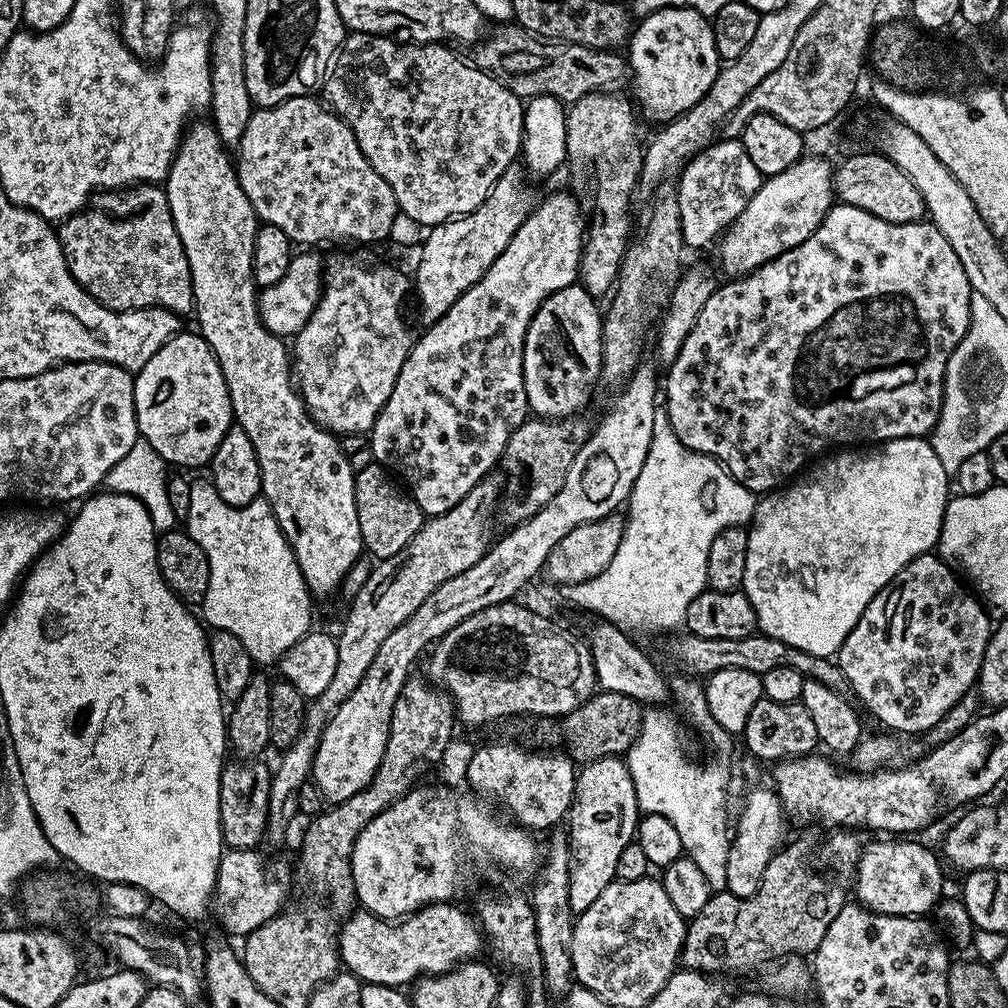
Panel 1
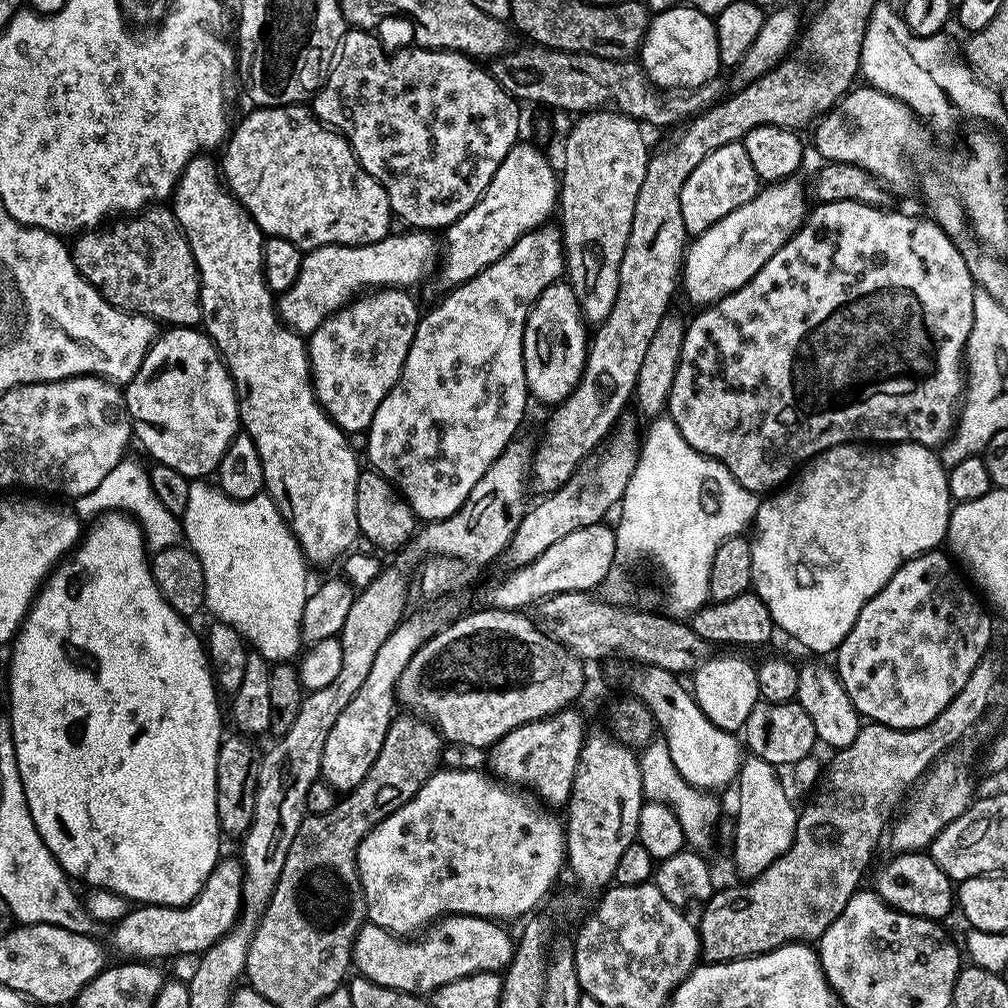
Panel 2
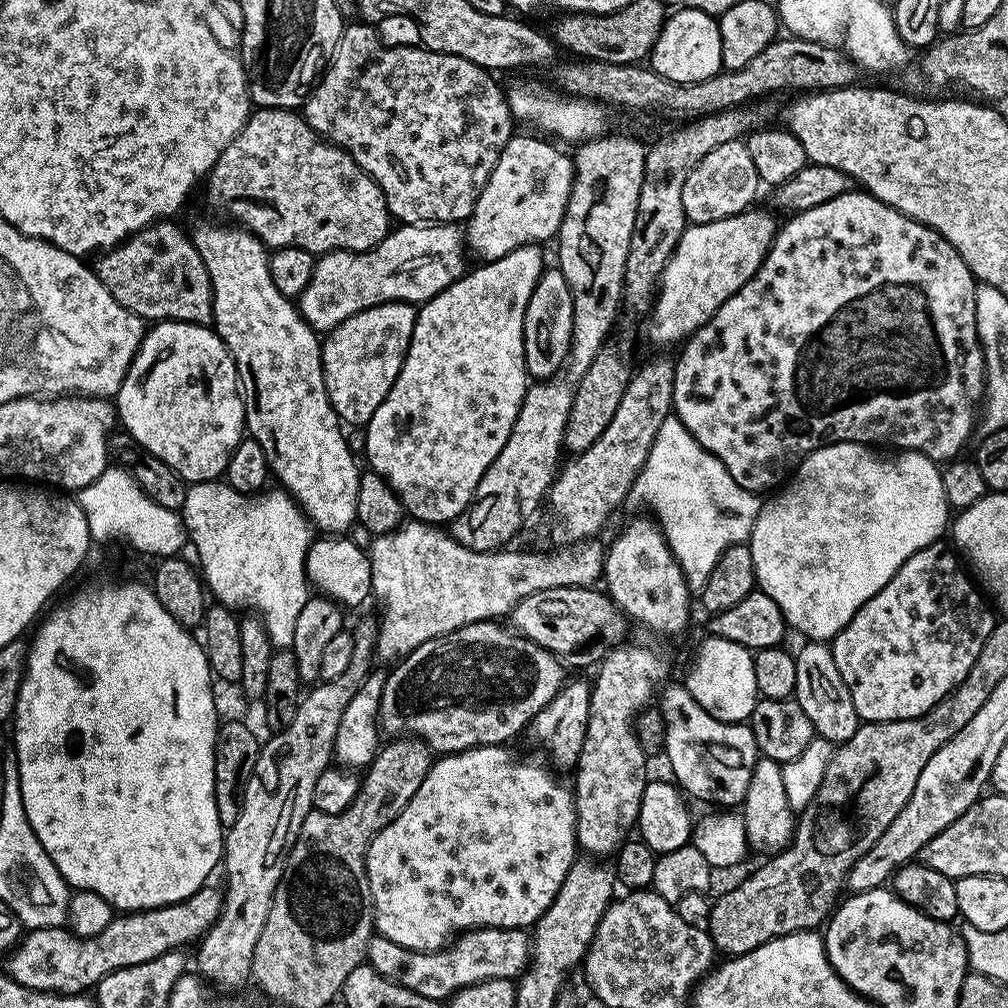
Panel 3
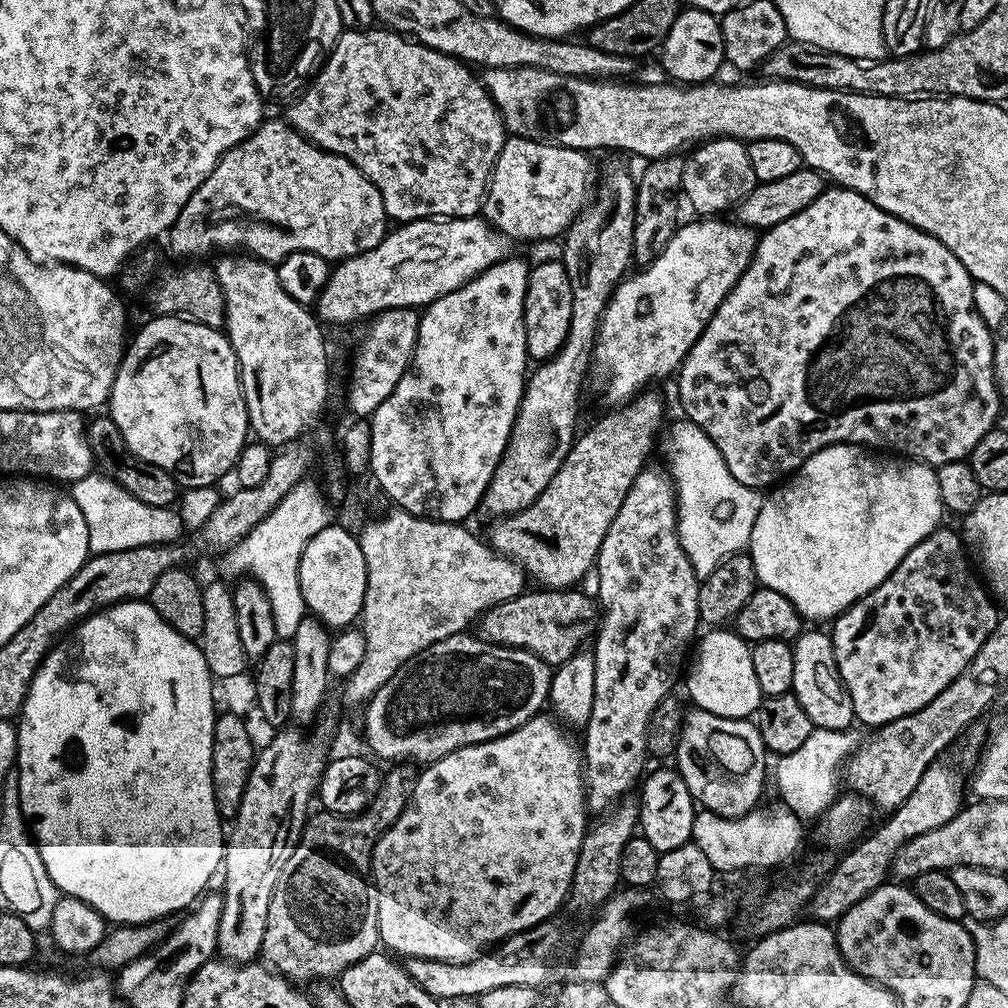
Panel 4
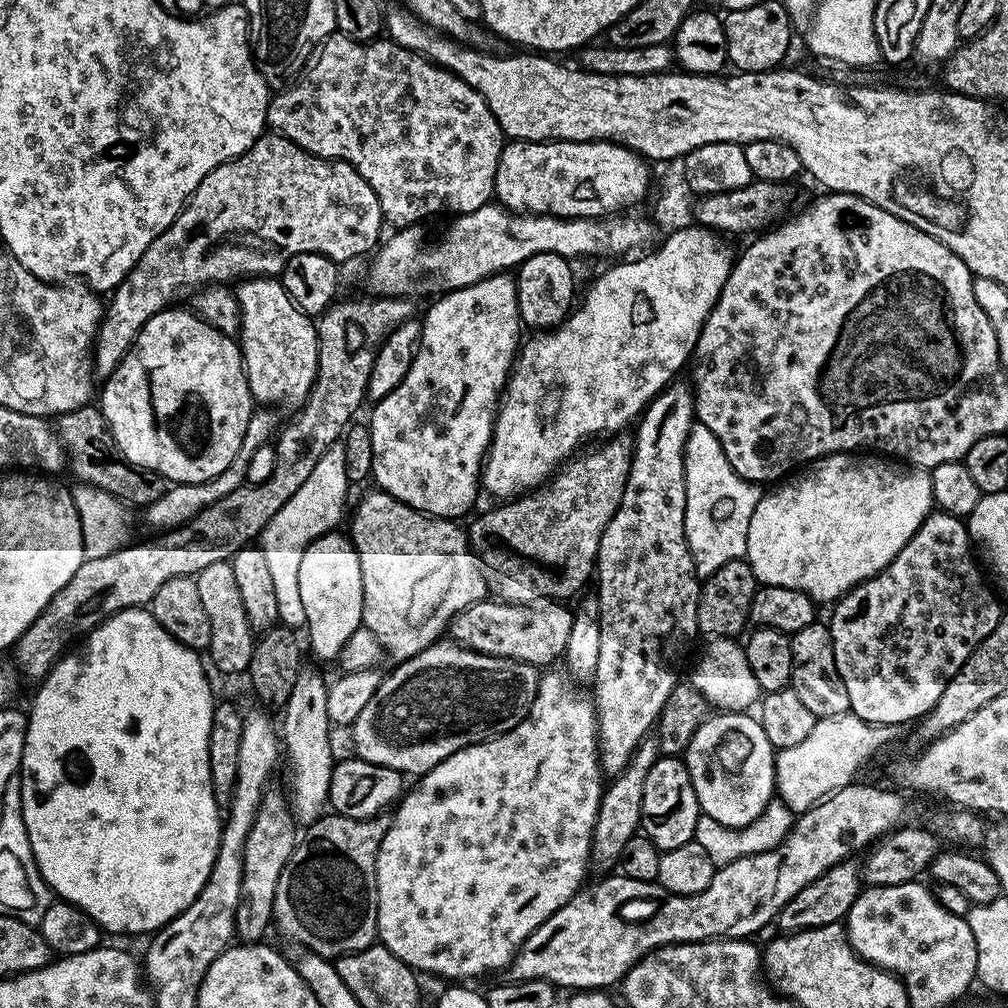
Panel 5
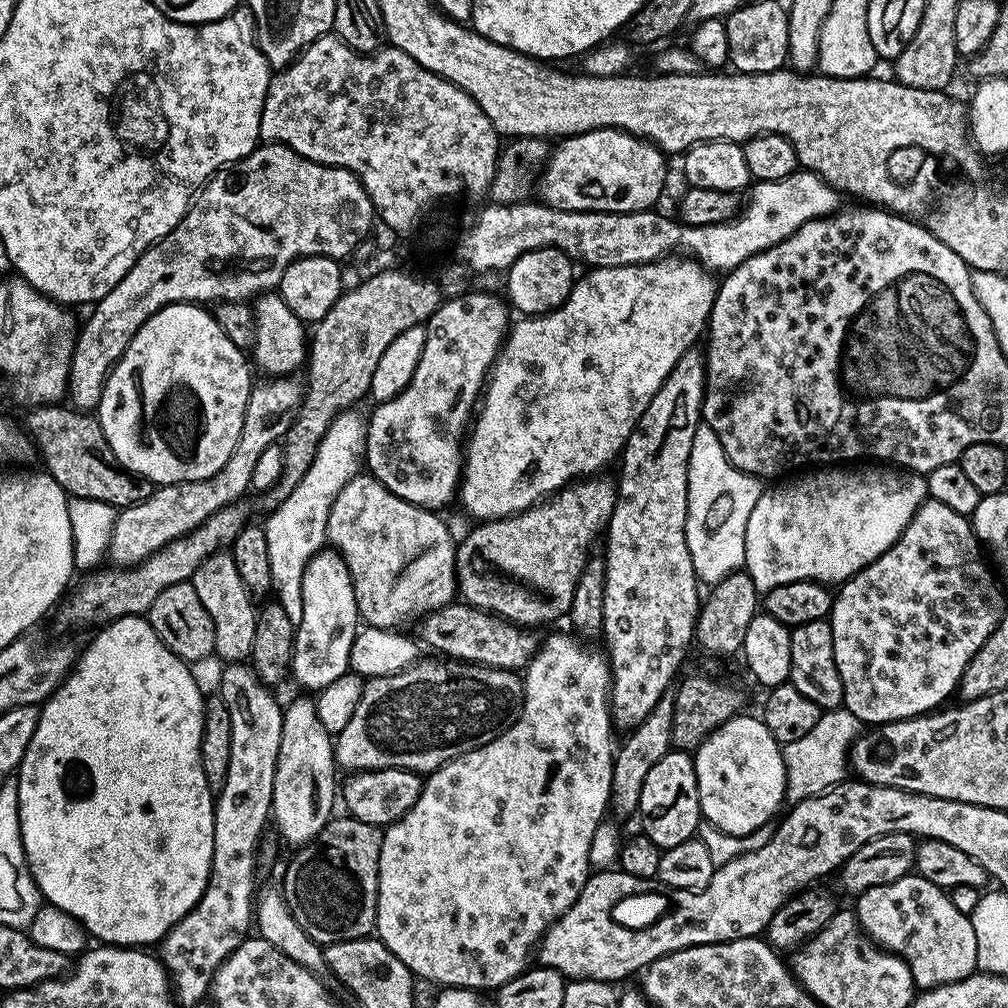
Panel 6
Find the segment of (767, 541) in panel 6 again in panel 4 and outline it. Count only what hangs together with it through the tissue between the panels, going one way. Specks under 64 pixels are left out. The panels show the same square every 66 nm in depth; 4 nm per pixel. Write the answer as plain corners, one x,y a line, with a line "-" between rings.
835,444
818,450
810,458
806,458
806,462
797,472
793,472
779,486
773,487
768,494
760,505
758,518
754,518
754,530
750,541
750,555
754,562
756,578
763,587
778,590
778,594
790,598
790,602
794,602
800,615
808,622
835,621
836,617
841,616
851,604
870,594
870,590
874,590
882,582
886,582
886,578
895,570
898,562
902,562
902,558
906,558
906,554
910,554
910,550
914,550
918,542
922,542
931,532
941,527
943,520
940,519
945,519
946,516
944,503
938,494
938,478
933,465
921,464
919,460
901,458
896,454
873,454
867,447
859,444

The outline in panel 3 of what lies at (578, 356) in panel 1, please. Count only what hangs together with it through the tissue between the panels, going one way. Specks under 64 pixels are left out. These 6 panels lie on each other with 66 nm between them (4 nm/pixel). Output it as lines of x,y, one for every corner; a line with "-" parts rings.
549,267
538,278
538,286
534,286
534,294
530,294
524,315
524,365
528,367
529,377
546,380
564,365
572,341
573,322
570,286
566,286
559,267

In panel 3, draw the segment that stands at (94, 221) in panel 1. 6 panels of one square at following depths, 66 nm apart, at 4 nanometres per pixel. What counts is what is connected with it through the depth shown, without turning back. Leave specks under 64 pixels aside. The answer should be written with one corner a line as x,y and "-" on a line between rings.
153,222
148,227
128,237
124,243
116,248
109,248
94,264
96,277
114,294
114,298
126,310
135,316
140,316
146,322
162,320
177,320
187,324
212,324
212,283
210,274
206,274
206,262
198,254
187,235
180,233
176,222

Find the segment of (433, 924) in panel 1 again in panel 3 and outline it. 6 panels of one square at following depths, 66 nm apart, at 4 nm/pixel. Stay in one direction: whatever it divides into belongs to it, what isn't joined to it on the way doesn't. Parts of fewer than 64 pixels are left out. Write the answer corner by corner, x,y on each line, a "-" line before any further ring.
474,928
467,932
459,933
443,948
437,952
419,952
410,950
406,946
398,946
398,942
390,942
390,938
376,934
368,944
367,963
372,965
378,974
422,994
422,998
431,1000
447,1001
458,990
466,986
474,986
478,982
487,980
511,980
515,981
520,973
528,967
530,955
530,936
522,928

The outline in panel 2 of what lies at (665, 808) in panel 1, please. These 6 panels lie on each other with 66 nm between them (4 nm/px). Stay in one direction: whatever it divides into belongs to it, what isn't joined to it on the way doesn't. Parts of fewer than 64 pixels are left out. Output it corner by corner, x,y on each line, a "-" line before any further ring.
657,738
639,753
640,769
642,770
642,786
648,800
656,800
659,804
670,806
678,818
678,826
684,831
684,842
689,849
705,850
715,838
716,823
720,820
720,804
715,800
711,791
696,788
674,766
670,758
670,750
663,739

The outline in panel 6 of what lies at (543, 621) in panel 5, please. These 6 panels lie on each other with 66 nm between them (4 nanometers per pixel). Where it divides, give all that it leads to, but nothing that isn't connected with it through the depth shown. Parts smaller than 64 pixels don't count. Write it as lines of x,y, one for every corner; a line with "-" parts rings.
453,602
434,610
424,617
419,628
419,639
424,639
436,654
449,661
452,659
452,662
478,664
485,668
521,671
527,667
540,645
539,638
530,633
533,631
484,612
467,602

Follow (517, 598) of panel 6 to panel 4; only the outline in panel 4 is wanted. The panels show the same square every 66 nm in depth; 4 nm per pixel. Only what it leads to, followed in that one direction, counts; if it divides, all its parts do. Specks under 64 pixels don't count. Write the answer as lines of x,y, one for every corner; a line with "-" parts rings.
645,390
632,397
627,404
616,406
611,409
609,416
604,416
597,422
593,428
588,428
579,433
572,443
572,448
565,456
561,468
554,478
550,480
550,484
546,486
542,494
539,494
537,500
525,509
518,510
517,513
510,513
508,516
501,516
495,521
492,533
486,536
487,543
495,548
501,556
508,557
509,560
515,560
529,577
532,576
537,580
536,584
543,586
545,589
571,589
573,586
579,585
579,580
584,575
593,571
596,555
602,546
602,538
606,538
606,530
610,530
610,522
614,522
614,514
618,514
618,510
622,510
622,502
626,502
626,494
630,490
630,486
634,486
634,478
638,478
638,474
649,463
648,455
652,452
652,446
656,442
656,434
660,430
660,423
664,420
664,400
658,393
652,392
656,390

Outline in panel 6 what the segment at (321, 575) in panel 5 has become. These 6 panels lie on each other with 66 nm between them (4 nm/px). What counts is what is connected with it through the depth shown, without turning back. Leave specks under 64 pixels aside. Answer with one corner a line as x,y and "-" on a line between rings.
324,548
312,557
303,572
302,580
302,622
297,625
295,642
292,650
293,681
302,686
303,691
319,692
330,683
349,673
350,650
354,638
360,629
357,596
354,594
353,579
350,578
349,568
340,553
332,548

